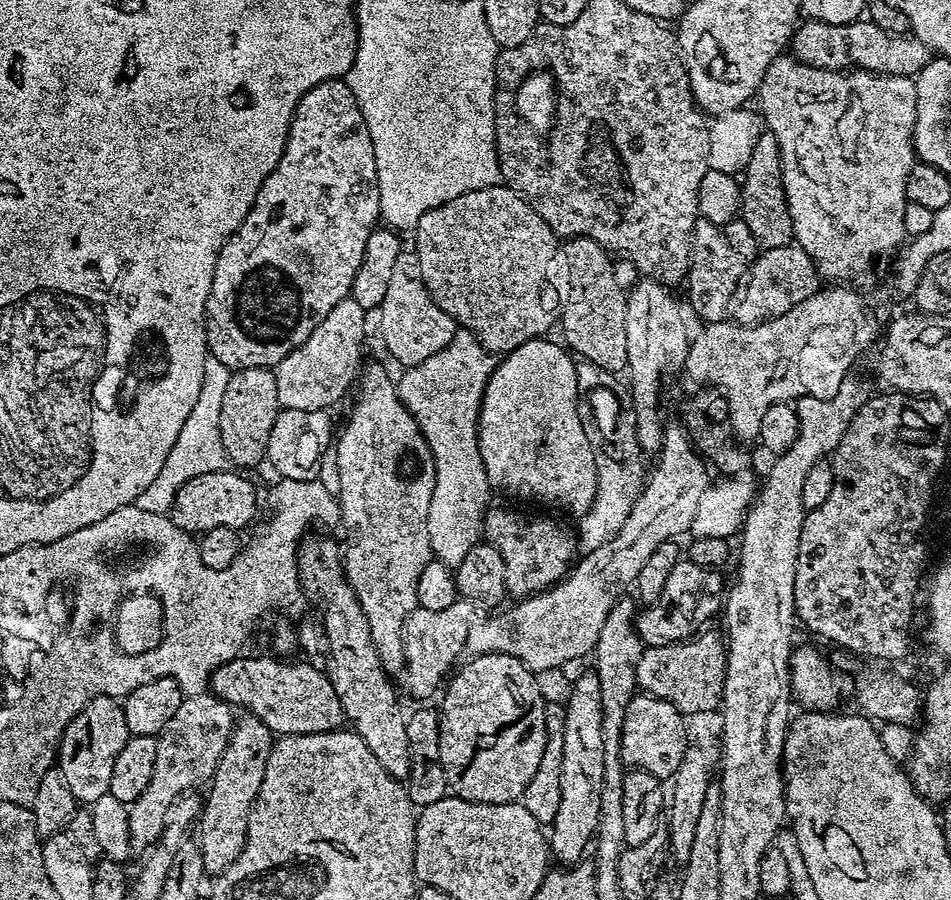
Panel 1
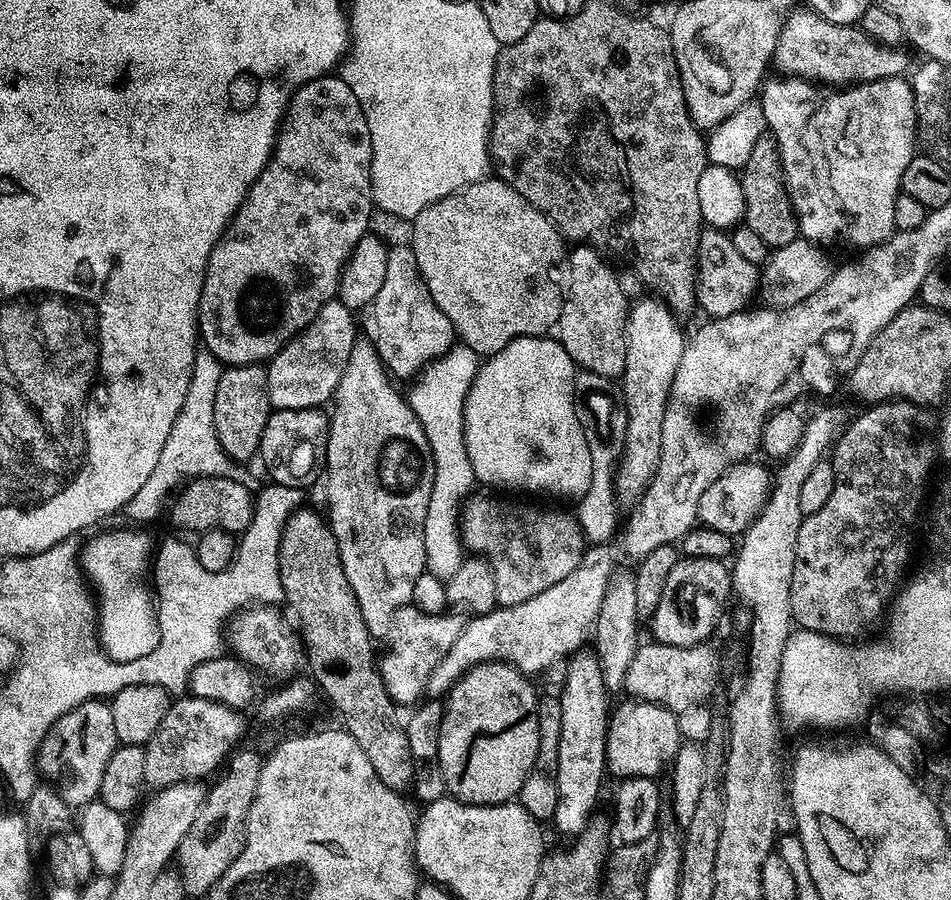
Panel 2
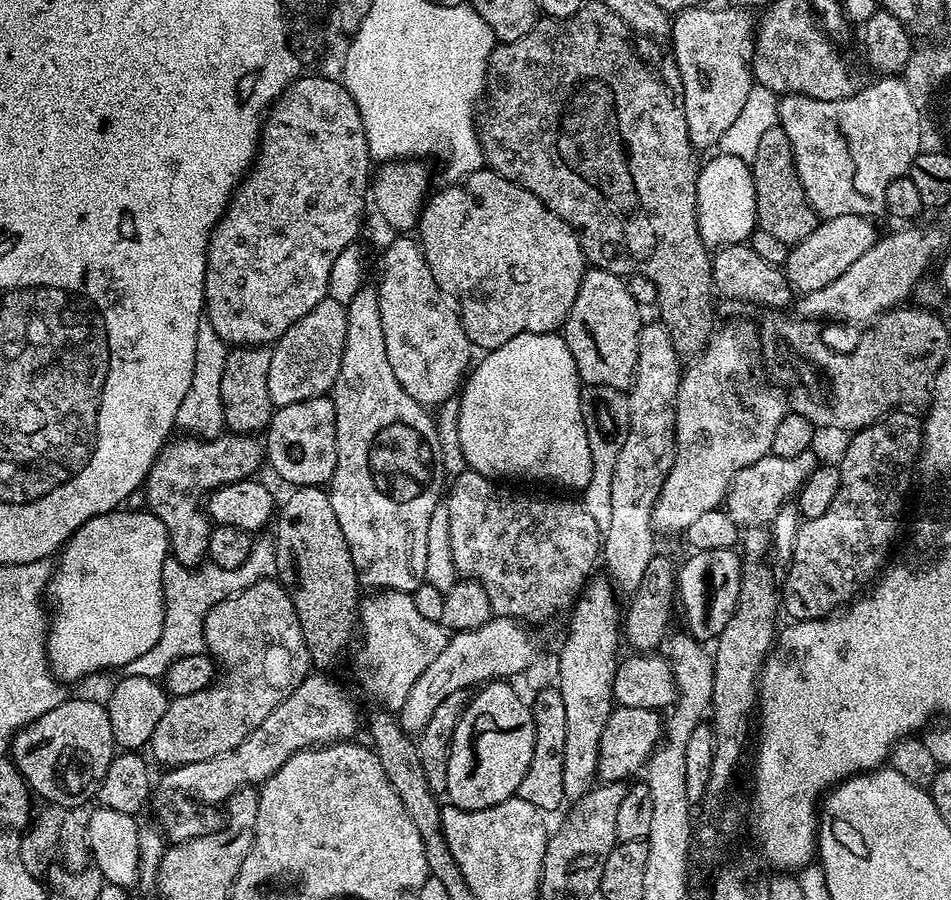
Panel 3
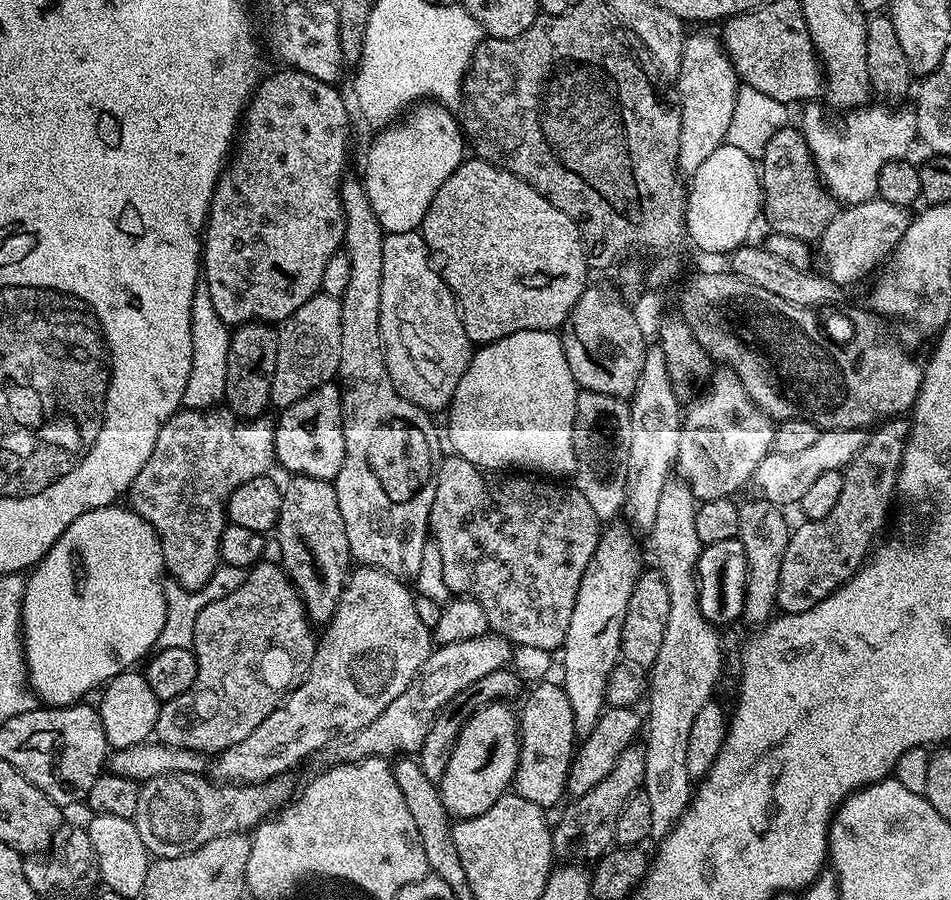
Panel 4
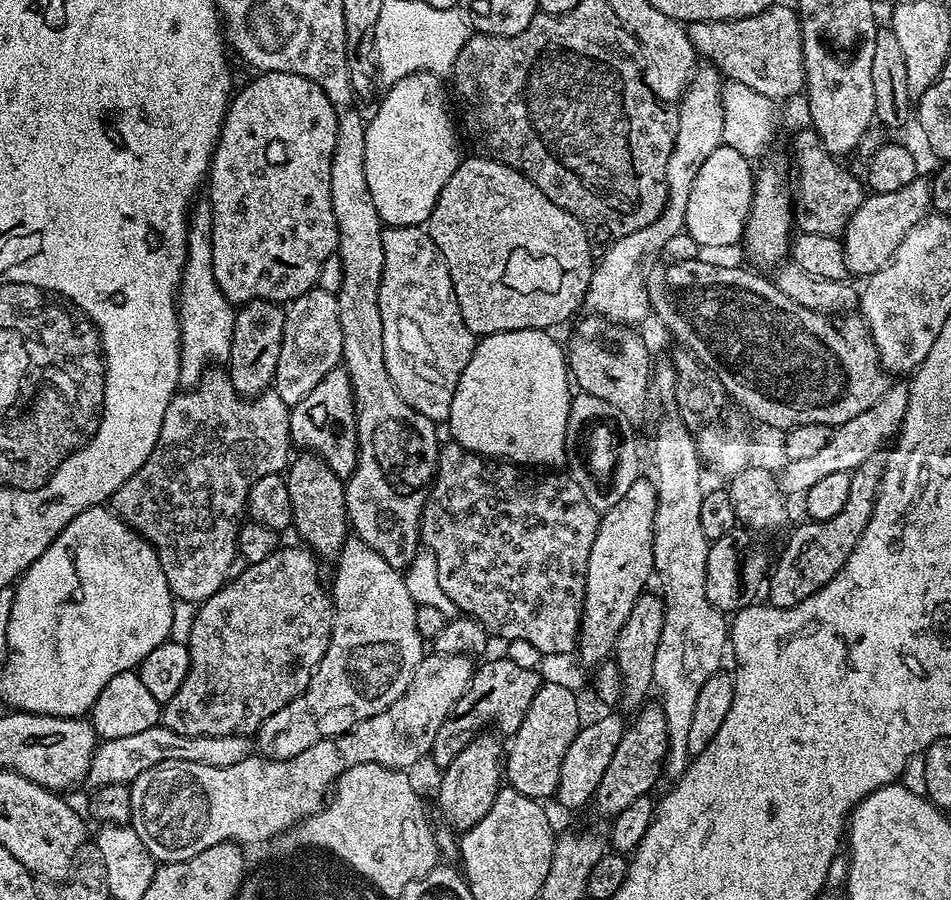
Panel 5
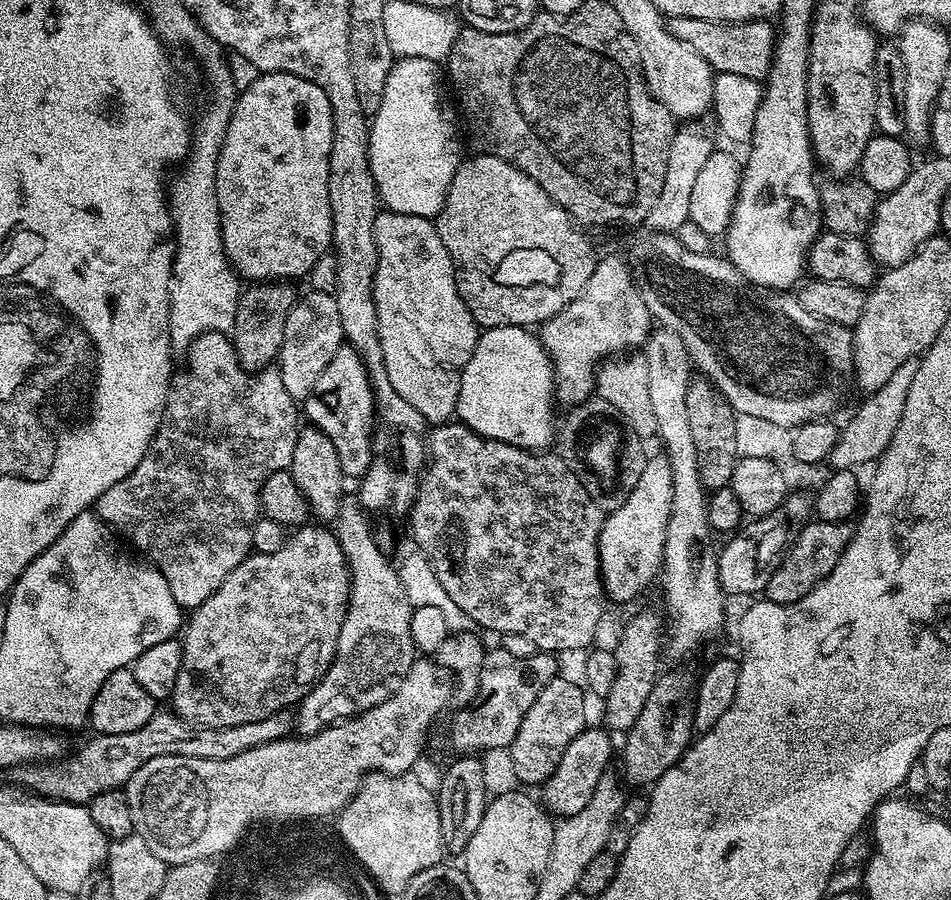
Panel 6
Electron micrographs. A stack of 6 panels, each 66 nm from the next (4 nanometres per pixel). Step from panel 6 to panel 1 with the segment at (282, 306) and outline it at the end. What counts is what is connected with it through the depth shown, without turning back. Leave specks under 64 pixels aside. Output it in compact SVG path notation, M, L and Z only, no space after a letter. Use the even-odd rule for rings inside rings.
M241 368L232 372L230 382L226 382L226 394L222 397L222 415L218 418L218 430L229 465L248 470L244 468L252 468L259 460L265 459L270 430L274 430L274 418L281 410L273 369Z

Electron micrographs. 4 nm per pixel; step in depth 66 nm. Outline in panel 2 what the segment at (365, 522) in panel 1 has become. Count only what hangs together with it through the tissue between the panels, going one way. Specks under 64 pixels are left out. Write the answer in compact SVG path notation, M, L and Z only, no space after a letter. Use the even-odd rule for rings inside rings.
M357 339L354 350L350 350L350 362L346 366L346 370L342 370L342 382L338 382L336 395L330 401L332 412L330 411L328 450L326 453L326 480L328 476L328 512L326 511L326 519L331 524L332 533L338 542L346 576L358 598L358 606L362 610L362 618L366 622L368 633L374 638L382 638L387 635L394 614L412 600L414 582L418 582L418 578L428 567L424 527L426 526L426 510L430 506L430 498L434 490L434 474L436 473L434 454L430 442L426 438L426 430L420 419L414 414L414 410L408 405L405 393L403 391L400 393L392 383L394 383L393 377L385 368L375 343L371 339Z

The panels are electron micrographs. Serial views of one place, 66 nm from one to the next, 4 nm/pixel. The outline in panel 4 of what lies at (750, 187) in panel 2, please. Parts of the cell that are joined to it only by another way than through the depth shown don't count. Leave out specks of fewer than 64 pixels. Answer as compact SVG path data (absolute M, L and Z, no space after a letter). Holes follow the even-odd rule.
M785 126L777 130L774 138L766 142L766 150L758 158L758 171L762 216L765 221L768 219L767 227L773 232L790 234L790 238L819 241L826 226L830 226L836 217L838 204L832 193L824 187L799 127Z

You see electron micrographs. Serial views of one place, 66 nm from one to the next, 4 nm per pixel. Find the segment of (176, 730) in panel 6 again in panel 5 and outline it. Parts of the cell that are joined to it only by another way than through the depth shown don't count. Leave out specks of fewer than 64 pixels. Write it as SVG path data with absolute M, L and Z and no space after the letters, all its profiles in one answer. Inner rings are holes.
M157 726L126 738L100 740L90 762L87 783L97 788L107 784L131 785L142 770L150 770L150 766L158 766L158 762L167 760L200 762L206 766L234 766L234 762L242 762L253 752L253 741L247 736L183 736L174 734L169 728Z

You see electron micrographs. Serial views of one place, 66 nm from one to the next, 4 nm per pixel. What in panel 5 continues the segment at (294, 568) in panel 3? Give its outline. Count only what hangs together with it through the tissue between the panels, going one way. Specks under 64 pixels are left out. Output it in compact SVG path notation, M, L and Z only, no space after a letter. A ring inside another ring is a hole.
M308 450L300 457L293 459L286 469L286 479L290 490L290 506L292 507L292 528L301 536L303 543L317 557L340 555L340 548L350 535L348 511L346 510L345 481L324 459Z

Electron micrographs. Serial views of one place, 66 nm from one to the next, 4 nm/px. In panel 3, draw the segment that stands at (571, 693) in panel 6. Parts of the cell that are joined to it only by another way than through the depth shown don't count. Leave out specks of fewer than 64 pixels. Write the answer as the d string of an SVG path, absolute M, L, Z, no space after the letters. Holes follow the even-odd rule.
M553 686L537 691L531 697L530 707L534 718L534 758L530 758L530 770L522 778L516 796L530 802L539 812L551 814L565 807L562 786L562 754L566 754L566 706L562 702L559 687Z

